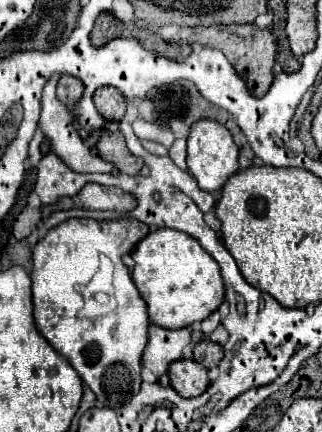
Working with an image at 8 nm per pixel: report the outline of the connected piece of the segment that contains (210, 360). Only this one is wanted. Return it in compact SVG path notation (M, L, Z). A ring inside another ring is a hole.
M204 338L202 342L198 342L194 346L194 360L200 362L208 370L214 368L222 360L222 356L224 356L222 346L216 344L216 342L212 342L212 340L208 340L208 338Z

